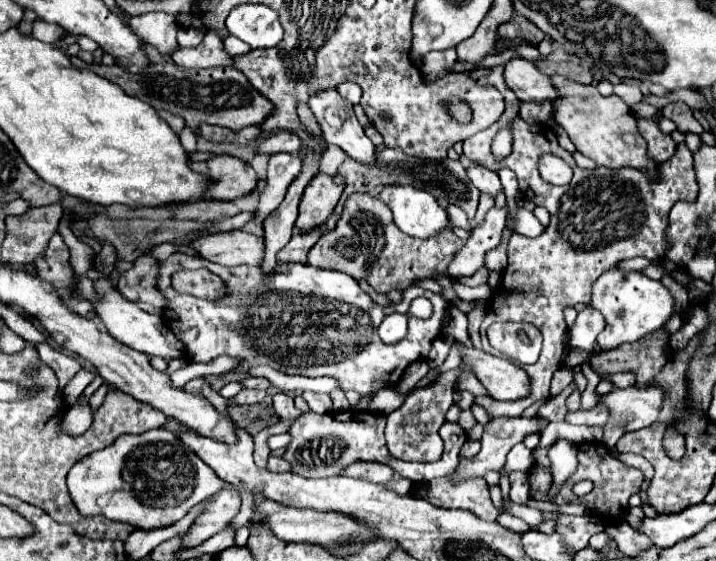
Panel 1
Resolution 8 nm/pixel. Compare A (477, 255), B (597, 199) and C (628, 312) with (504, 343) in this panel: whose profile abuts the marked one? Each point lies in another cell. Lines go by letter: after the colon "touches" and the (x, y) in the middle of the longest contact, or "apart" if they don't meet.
A: apart
B: touches (534, 326)
C: apart

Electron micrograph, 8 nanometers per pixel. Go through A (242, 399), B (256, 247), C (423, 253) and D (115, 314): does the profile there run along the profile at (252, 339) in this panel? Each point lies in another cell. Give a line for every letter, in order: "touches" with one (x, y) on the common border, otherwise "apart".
A: apart
B: touches (228, 266)
C: touches (333, 269)
D: touches (174, 334)

